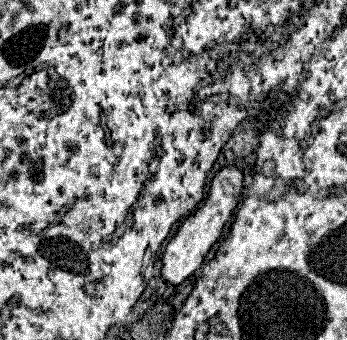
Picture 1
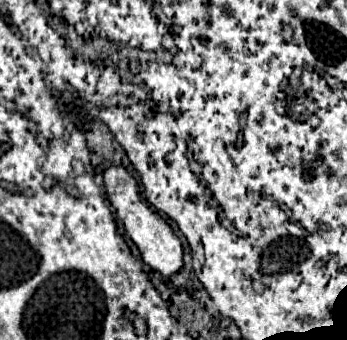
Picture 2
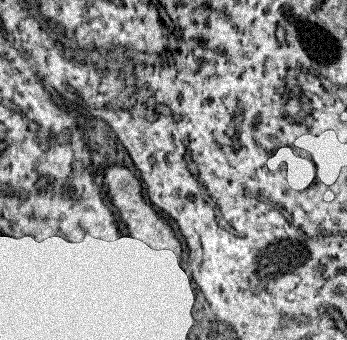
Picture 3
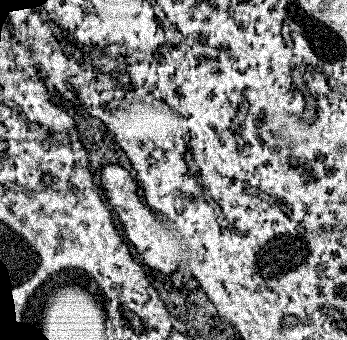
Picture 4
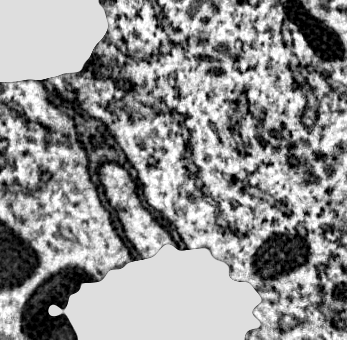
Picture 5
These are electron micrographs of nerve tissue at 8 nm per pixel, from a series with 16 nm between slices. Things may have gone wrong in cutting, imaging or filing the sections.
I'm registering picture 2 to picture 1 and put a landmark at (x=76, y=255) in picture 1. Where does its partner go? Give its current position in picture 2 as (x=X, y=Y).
(x=272, y=254)

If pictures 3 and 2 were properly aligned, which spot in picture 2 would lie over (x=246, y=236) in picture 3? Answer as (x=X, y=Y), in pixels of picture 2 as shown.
(x=248, y=235)

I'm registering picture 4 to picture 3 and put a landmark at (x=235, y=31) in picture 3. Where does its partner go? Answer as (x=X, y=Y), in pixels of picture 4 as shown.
(x=239, y=29)

